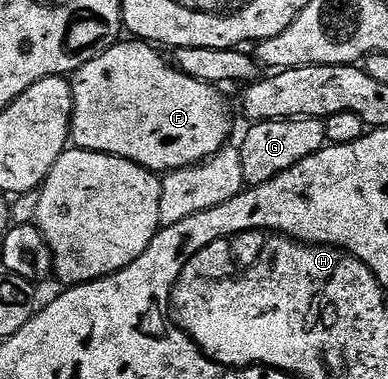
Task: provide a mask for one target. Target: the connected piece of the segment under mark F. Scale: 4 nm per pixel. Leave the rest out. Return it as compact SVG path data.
M138 39L126 40L120 40L101 55L89 59L89 63L70 78L73 95L70 144L76 149L124 157L156 175L207 161L214 153L219 153L231 137L231 109L223 98L224 90L201 79L193 79L193 75L185 75L185 71L178 69L168 58L166 61L154 44Z

